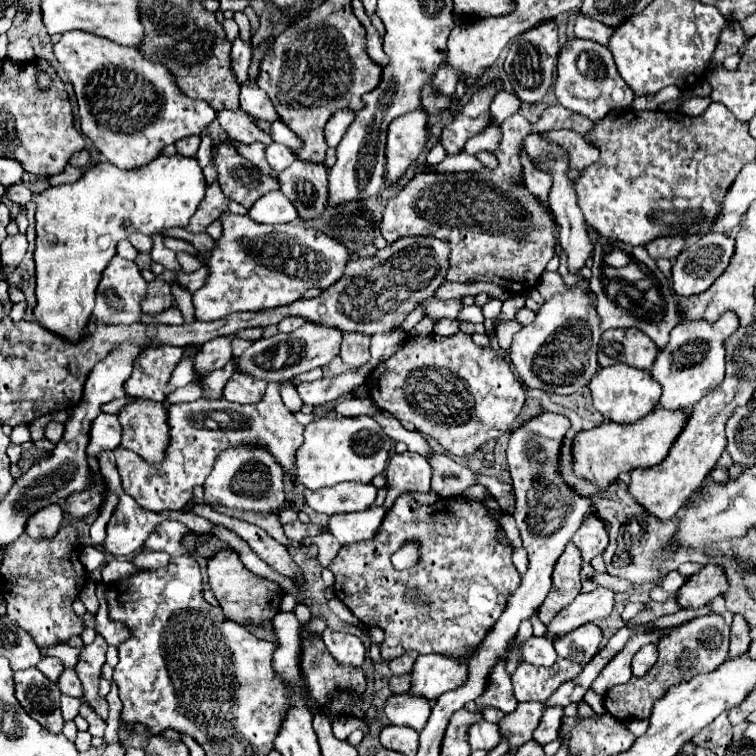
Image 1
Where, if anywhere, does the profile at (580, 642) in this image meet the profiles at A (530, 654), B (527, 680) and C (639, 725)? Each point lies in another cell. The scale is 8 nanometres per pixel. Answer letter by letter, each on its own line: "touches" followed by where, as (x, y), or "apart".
A: touches (554, 648)
B: touches (575, 662)
C: apart

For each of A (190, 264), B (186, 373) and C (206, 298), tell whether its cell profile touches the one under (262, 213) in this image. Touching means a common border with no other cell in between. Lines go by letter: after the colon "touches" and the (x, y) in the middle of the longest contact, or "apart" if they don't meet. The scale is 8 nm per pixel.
A: apart
B: apart
C: touches (268, 223)

